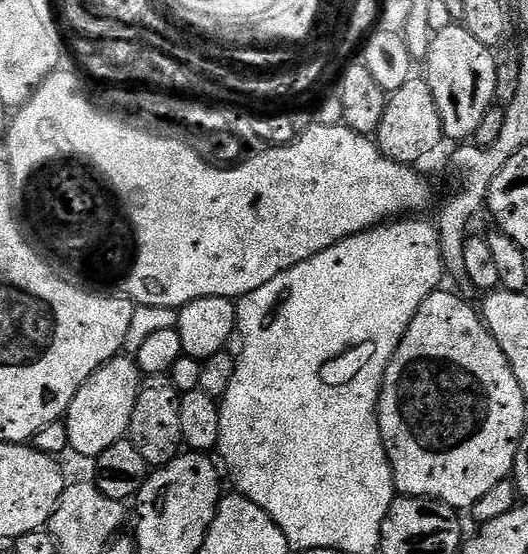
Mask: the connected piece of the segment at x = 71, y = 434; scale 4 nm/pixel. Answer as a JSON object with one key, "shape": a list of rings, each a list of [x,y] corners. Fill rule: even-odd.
{"shape":[[[129,357],[107,361],[81,386],[71,401],[63,422],[69,438],[69,451],[77,455],[96,457],[103,449],[111,449],[115,441],[126,438],[131,425],[131,413],[135,413],[135,401],[139,397],[143,376],[136,362]]]}

